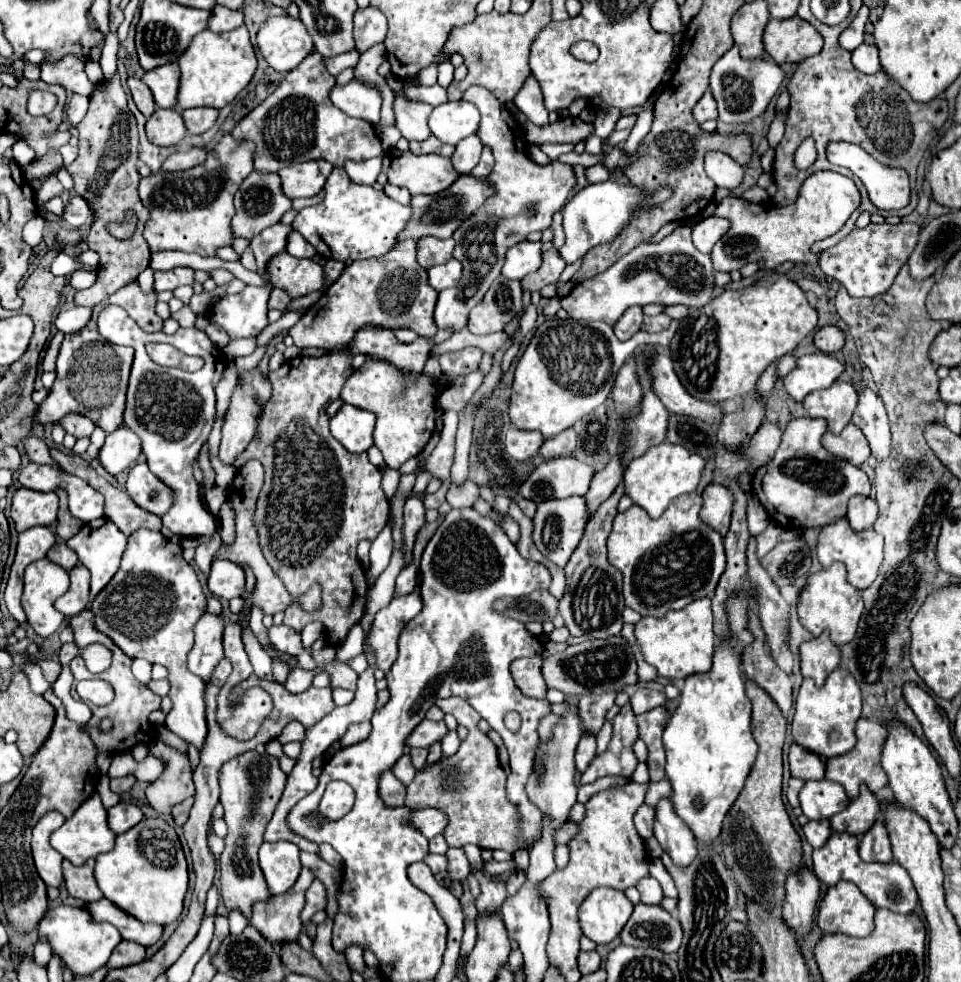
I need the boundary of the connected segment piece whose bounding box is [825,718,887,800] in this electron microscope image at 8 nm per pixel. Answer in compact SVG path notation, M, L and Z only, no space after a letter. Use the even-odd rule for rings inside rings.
M861 718L861 720L857 722L855 732L857 732L857 744L855 744L855 748L849 750L849 752L843 754L843 756L829 758L829 760L827 760L827 772L825 772L825 778L841 784L851 800L855 800L855 796L859 794L861 782L865 782L873 794L877 794L877 792L887 784L887 774L883 772L881 760L879 760L881 748L883 748L883 740L885 740L885 734L887 734L887 732L885 732L885 726Z

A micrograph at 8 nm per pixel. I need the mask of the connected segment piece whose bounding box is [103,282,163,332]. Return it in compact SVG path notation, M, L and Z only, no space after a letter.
M137 282L127 284L127 288L121 288L119 292L115 292L115 296L109 296L103 302L103 308L109 304L121 306L137 324L141 324L145 332L163 328L163 320L155 314L155 292L143 294Z

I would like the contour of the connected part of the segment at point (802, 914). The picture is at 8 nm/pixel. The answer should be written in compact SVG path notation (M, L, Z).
M809 868L787 874L783 918L795 934L807 934L813 922L813 912L819 900L821 882Z

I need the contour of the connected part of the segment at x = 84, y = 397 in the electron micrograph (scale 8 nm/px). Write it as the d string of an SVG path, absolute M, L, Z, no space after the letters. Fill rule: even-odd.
M93 310L93 316L83 330L65 336L57 356L57 380L49 396L37 406L33 414L33 422L45 426L49 422L57 422L63 416L75 412L93 420L93 424L99 426L105 434L115 432L123 424L125 394L127 394L129 372L133 362L133 348L115 346L107 342L97 330L97 316L99 314L95 314ZM63 378L65 380L69 378L71 384L63 384Z

